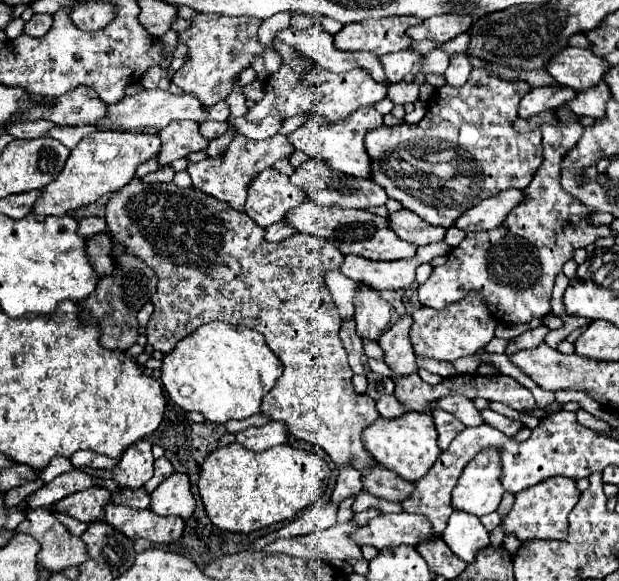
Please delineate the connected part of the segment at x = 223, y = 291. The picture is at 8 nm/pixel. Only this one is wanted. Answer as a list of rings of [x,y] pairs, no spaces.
[[[132,178],[124,188],[110,194],[106,204],[106,222],[110,234],[122,240],[122,244],[126,244],[138,258],[146,260],[146,264],[150,264],[158,274],[158,290],[150,298],[154,314],[146,324],[148,344],[152,344],[154,350],[170,352],[186,334],[212,320],[242,324],[260,332],[270,350],[284,364],[284,372],[276,386],[266,398],[262,398],[262,414],[288,424],[292,436],[320,446],[332,458],[336,468],[352,464],[352,468],[362,476],[370,474],[376,460],[362,444],[362,430],[374,424],[380,416],[370,396],[354,392],[354,372],[348,366],[346,350],[338,336],[342,318],[322,280],[326,270],[340,268],[344,260],[334,244],[300,232],[282,242],[268,242],[264,230],[254,224],[250,216],[234,212],[226,202],[214,200],[192,186],[178,188],[174,182],[146,184],[140,178]]]

